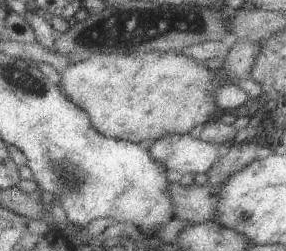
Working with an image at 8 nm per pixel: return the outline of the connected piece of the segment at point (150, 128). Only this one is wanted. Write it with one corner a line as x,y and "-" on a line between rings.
236,39
232,43
231,53
226,58
226,61
222,65
221,69
208,68
204,66
202,62
198,62
198,60
194,60
194,58
186,56
182,52
161,52
161,51
153,51
150,53
121,53
121,54
94,54
91,55
90,58
84,60
82,62
78,62
76,64
68,64
65,70
62,70
60,74
57,75
57,82
62,86
62,92
74,102
74,104
78,104
80,108
84,108
88,114
90,114
90,118
92,118
92,124
94,124
94,128
100,132
100,134
104,134
108,136
108,138
120,138
129,142
136,142
140,144
140,142
144,142
144,140
154,140
155,142
163,137
169,135
184,135
187,133
194,133
194,130
200,128
200,126
205,125
209,121
211,121
214,116
214,112
220,109
220,104
218,104
218,100
216,100
216,96
214,96
214,92
218,90
218,88
222,88
222,86
234,86
240,81
248,80
252,75
254,67
256,65
256,58
263,52
261,41
252,41
251,39

